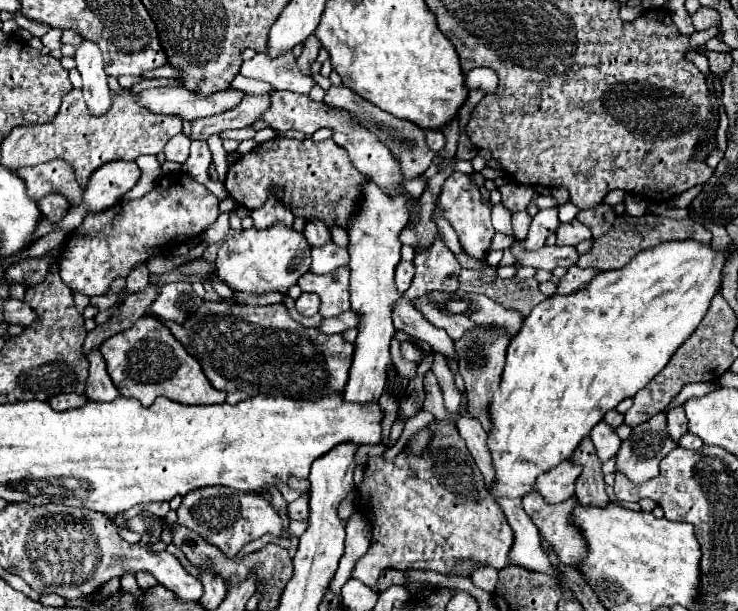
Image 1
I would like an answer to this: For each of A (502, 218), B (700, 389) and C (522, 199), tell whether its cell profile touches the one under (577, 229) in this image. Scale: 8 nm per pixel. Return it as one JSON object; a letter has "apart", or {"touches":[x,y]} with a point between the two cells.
{"A":"apart","B":"apart","C":"apart"}

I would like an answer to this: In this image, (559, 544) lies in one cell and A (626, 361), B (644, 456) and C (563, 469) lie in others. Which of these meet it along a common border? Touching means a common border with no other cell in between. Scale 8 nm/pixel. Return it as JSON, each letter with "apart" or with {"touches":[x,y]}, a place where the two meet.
{"A":{"touches":[528,494]},"B":"apart","C":{"touches":[550,502]}}

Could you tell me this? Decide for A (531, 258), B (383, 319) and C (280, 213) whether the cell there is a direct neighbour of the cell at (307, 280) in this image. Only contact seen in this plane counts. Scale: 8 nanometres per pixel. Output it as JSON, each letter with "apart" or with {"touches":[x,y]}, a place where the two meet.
{"A":"apart","B":{"touches":[349,286]},"C":"apart"}

